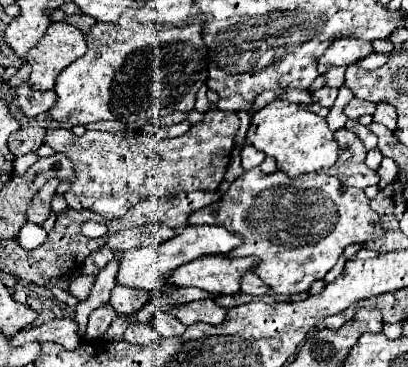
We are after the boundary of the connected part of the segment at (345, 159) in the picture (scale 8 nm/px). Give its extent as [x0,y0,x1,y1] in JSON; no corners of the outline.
[326,127,380,189]

